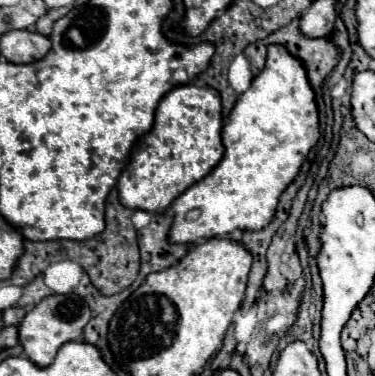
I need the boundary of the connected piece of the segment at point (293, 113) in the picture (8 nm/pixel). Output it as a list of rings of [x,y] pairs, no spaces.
[[[279,44],[269,46],[265,68],[261,70],[259,76],[253,78],[251,88],[237,98],[229,114],[229,122],[223,124],[221,138],[225,146],[225,154],[221,162],[203,180],[187,188],[169,206],[173,210],[171,232],[167,232],[167,240],[171,240],[171,244],[193,244],[199,238],[209,238],[209,236],[225,238],[233,230],[255,232],[265,228],[275,216],[275,208],[281,192],[299,174],[299,168],[305,162],[309,150],[317,144],[319,120],[317,120],[315,94],[309,86],[303,64],[295,60],[283,46]]]

